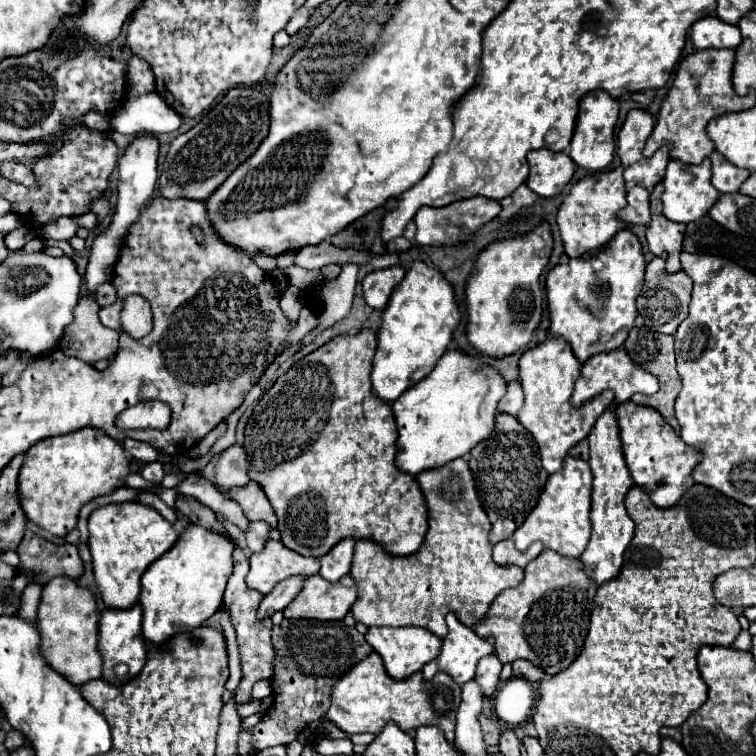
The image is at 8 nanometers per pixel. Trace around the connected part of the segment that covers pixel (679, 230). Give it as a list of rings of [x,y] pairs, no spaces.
[[[657,184],[651,194],[651,224],[647,226],[647,246],[655,256],[665,256],[669,272],[679,272],[679,254],[685,238],[685,224],[671,222],[663,216],[661,194],[663,186]]]

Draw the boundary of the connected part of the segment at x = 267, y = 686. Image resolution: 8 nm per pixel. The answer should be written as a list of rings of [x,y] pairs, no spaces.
[[[260,680],[252,688],[251,699],[263,699],[271,695],[272,687],[270,680]]]

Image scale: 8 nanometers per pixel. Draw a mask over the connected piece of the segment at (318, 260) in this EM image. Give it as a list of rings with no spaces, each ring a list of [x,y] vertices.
[[[319,242],[317,246],[305,246],[297,252],[295,256],[295,264],[309,268],[309,270],[319,270],[327,264],[339,264],[345,266],[349,264],[367,264],[371,262],[373,254],[371,252],[355,252],[355,250],[341,250],[337,246],[333,246],[331,242]]]

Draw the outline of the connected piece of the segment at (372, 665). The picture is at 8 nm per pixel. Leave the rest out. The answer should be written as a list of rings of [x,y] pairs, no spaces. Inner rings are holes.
[[[377,652],[361,660],[349,674],[345,674],[337,686],[333,686],[331,708],[327,718],[345,732],[373,732],[379,734],[387,722],[395,722],[403,732],[415,730],[419,726],[437,726],[443,730],[445,738],[453,742],[455,714],[461,702],[461,686],[449,678],[445,672],[437,672],[433,680],[423,680],[421,672],[411,674],[409,678],[395,680],[385,668]]]

